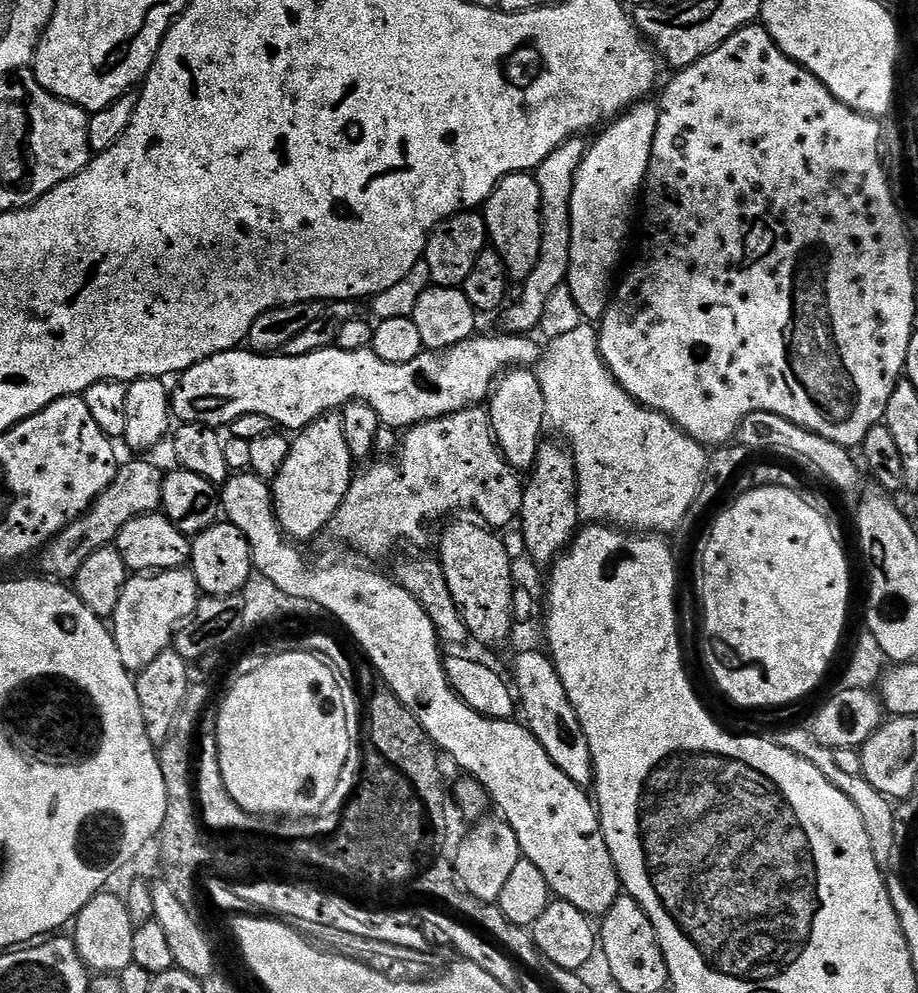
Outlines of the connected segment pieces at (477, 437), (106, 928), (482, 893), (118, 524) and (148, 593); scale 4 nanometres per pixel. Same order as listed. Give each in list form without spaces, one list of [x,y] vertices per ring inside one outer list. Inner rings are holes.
[[[480,406],[463,408],[461,412],[427,420],[407,429],[394,458],[380,463],[384,464],[370,465],[361,476],[360,473],[353,475],[352,485],[346,490],[346,498],[342,506],[338,506],[330,525],[330,532],[338,539],[352,540],[351,547],[368,558],[390,555],[395,544],[408,543],[416,550],[427,549],[424,547],[432,540],[432,524],[471,504],[485,516],[487,527],[493,530],[501,530],[507,524],[515,525],[522,510],[525,481],[500,452],[489,413]]]
[[[112,890],[96,893],[86,902],[86,906],[74,921],[76,952],[88,969],[96,974],[118,974],[132,963],[134,954],[134,934],[136,928],[130,918],[123,895],[115,896]]]
[[[496,814],[485,815],[479,822],[473,824],[476,825],[464,836],[464,844],[456,848],[456,860],[454,859],[456,879],[459,880],[460,887],[465,888],[474,898],[496,902],[499,901],[514,866],[518,866],[522,859],[518,834],[514,834],[512,827]]]
[[[132,458],[129,464],[119,465],[114,482],[102,495],[89,506],[84,515],[68,524],[61,532],[45,544],[39,553],[40,568],[45,577],[68,582],[76,577],[82,562],[90,558],[99,548],[109,547],[117,534],[134,516],[151,516],[162,508],[162,486],[166,475],[165,469],[151,464],[148,458]]]
[[[187,567],[133,575],[122,590],[122,598],[118,598],[118,610],[110,617],[112,636],[116,639],[118,654],[122,654],[122,666],[139,674],[158,654],[169,651],[177,628],[195,613],[200,595],[198,582]]]

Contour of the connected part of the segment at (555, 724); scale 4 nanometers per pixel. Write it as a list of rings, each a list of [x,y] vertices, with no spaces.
[[[543,651],[541,652],[524,652],[516,660],[514,688],[518,693],[522,716],[524,712],[523,719],[528,731],[542,746],[542,750],[550,754],[554,766],[558,766],[558,770],[562,770],[562,774],[566,774],[570,782],[574,782],[579,788],[587,789],[596,779],[590,742],[582,730],[582,722],[578,722],[578,714],[566,694],[566,686],[562,686],[562,678],[555,664]]]

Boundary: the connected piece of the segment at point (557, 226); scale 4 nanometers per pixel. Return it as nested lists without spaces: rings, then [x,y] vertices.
[[[583,135],[572,136],[550,158],[546,158],[534,170],[538,190],[542,198],[542,250],[538,254],[538,262],[534,270],[522,281],[522,294],[518,304],[509,305],[502,314],[503,331],[509,335],[529,335],[541,322],[543,307],[546,306],[550,294],[558,290],[568,279],[571,252],[571,195],[574,193],[575,176],[582,166],[586,151]]]

